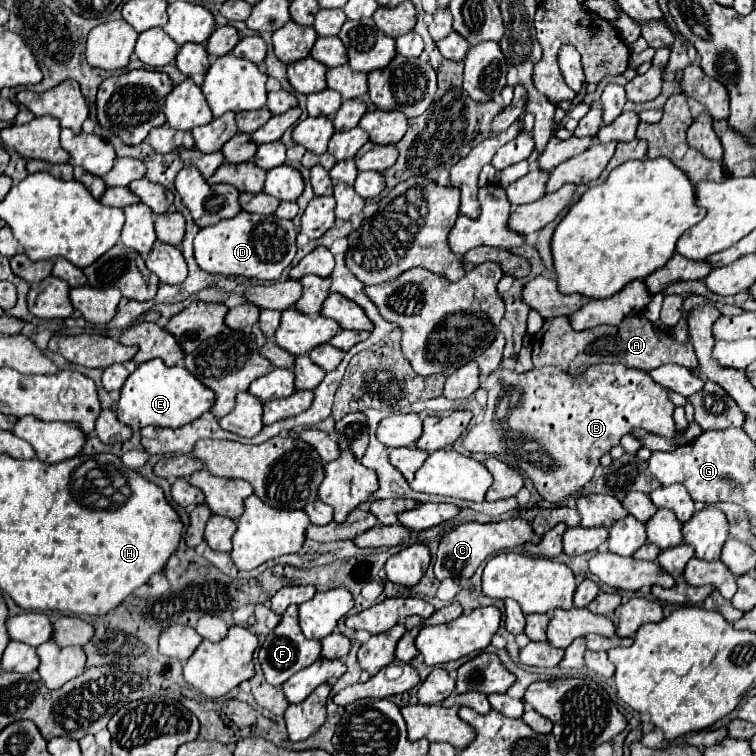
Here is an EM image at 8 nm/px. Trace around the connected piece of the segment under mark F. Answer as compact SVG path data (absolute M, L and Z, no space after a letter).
M290 605L284 611L282 621L276 625L274 631L268 633L268 637L260 645L260 653L258 653L258 659L260 659L264 677L274 687L280 687L288 677L292 677L300 669L312 665L318 657L320 657L320 641L310 641L310 639L304 637L302 629L298 625L298 607L296 605Z

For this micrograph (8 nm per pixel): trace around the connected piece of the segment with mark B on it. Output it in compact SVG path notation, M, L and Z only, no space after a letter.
M620 363L592 365L580 377L568 377L568 373L564 373L560 367L542 367L528 373L496 369L486 377L486 391L488 409L482 421L464 437L464 447L470 453L494 455L500 457L504 463L518 467L532 479L538 493L550 503L560 503L568 495L578 493L594 477L600 457L608 453L614 445L618 445L622 435L630 433L636 427L672 439L678 445L694 441L703 432L701 427L693 422L691 436L680 433L672 419L674 403L668 399L668 393L660 385L656 385L656 381L648 377L648 373L628 369Z

